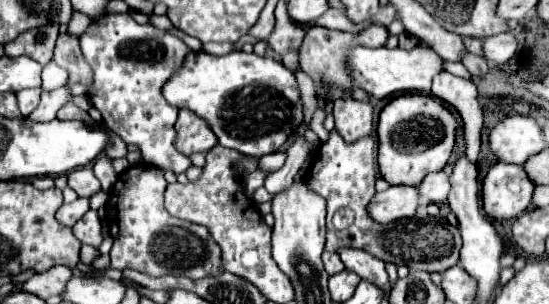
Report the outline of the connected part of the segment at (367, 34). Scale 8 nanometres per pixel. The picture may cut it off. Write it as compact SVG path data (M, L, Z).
M370 25L360 33L344 33L344 31L332 31L326 27L310 27L306 31L304 43L300 47L300 67L314 79L314 83L328 83L338 87L352 87L352 81L348 79L348 73L344 71L344 53L352 45L366 45L366 47L384 47L388 39L388 29L384 25Z

